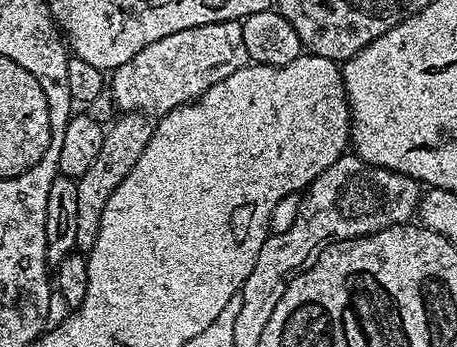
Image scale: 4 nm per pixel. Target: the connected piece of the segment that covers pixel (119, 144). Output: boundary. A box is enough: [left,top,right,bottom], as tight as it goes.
[75,112,155,250]

